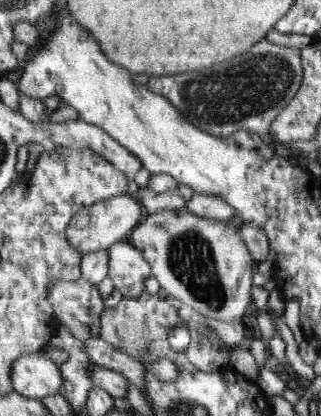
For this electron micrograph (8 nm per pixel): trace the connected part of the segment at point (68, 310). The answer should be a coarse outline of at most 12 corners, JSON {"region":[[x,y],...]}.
{"region":[[83,278],[57,279],[55,319],[77,338],[100,338],[105,299]]}

